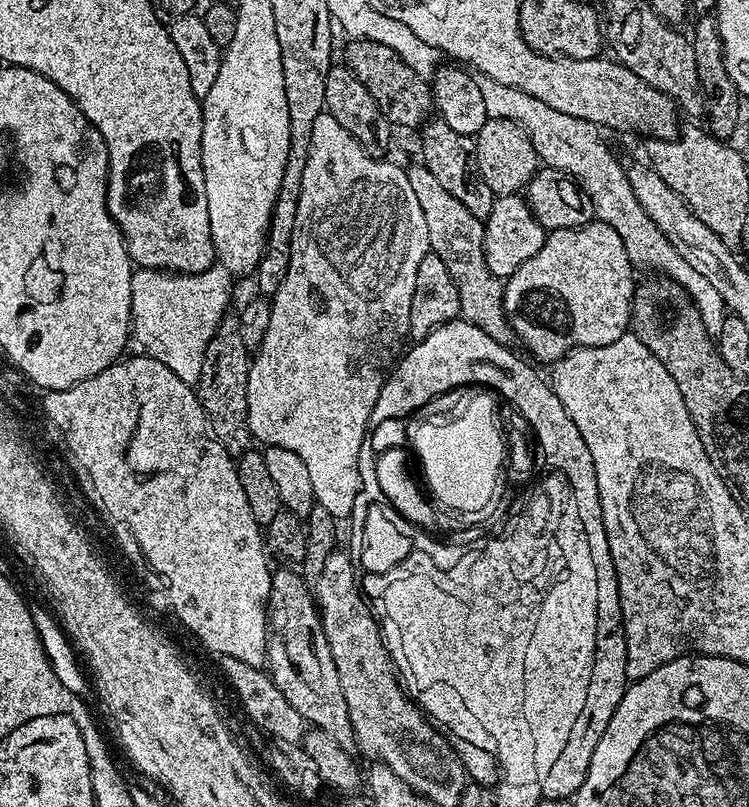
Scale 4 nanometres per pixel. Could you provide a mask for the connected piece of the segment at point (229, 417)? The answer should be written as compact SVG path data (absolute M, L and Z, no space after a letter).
M240 331L216 332L214 338L210 338L210 346L206 346L206 358L202 358L202 374L194 386L196 397L200 399L200 405L208 415L208 426L212 435L226 451L233 454L248 451L253 443L246 406L249 363L250 349L246 342L242 342Z

